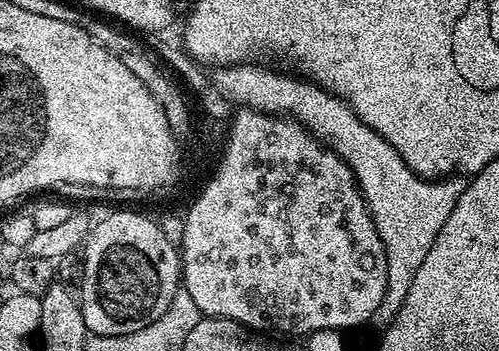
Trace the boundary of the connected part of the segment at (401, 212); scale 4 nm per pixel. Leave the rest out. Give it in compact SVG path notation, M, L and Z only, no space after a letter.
M235 63L229 67L219 67L212 75L214 85L231 104L253 111L265 111L275 117L297 119L315 139L336 152L352 169L354 180L362 190L366 208L374 218L376 233L380 233L380 241L384 245L386 292L373 322L388 325L400 305L404 305L404 297L408 297L416 269L424 265L428 249L432 249L440 229L444 229L448 213L456 209L456 201L460 201L460 193L464 193L466 183L458 177L423 179L380 133L376 133L376 129L360 121L346 100L322 90L317 83L305 78L293 79L290 75L281 75L278 71L269 71L262 66L266 65Z

